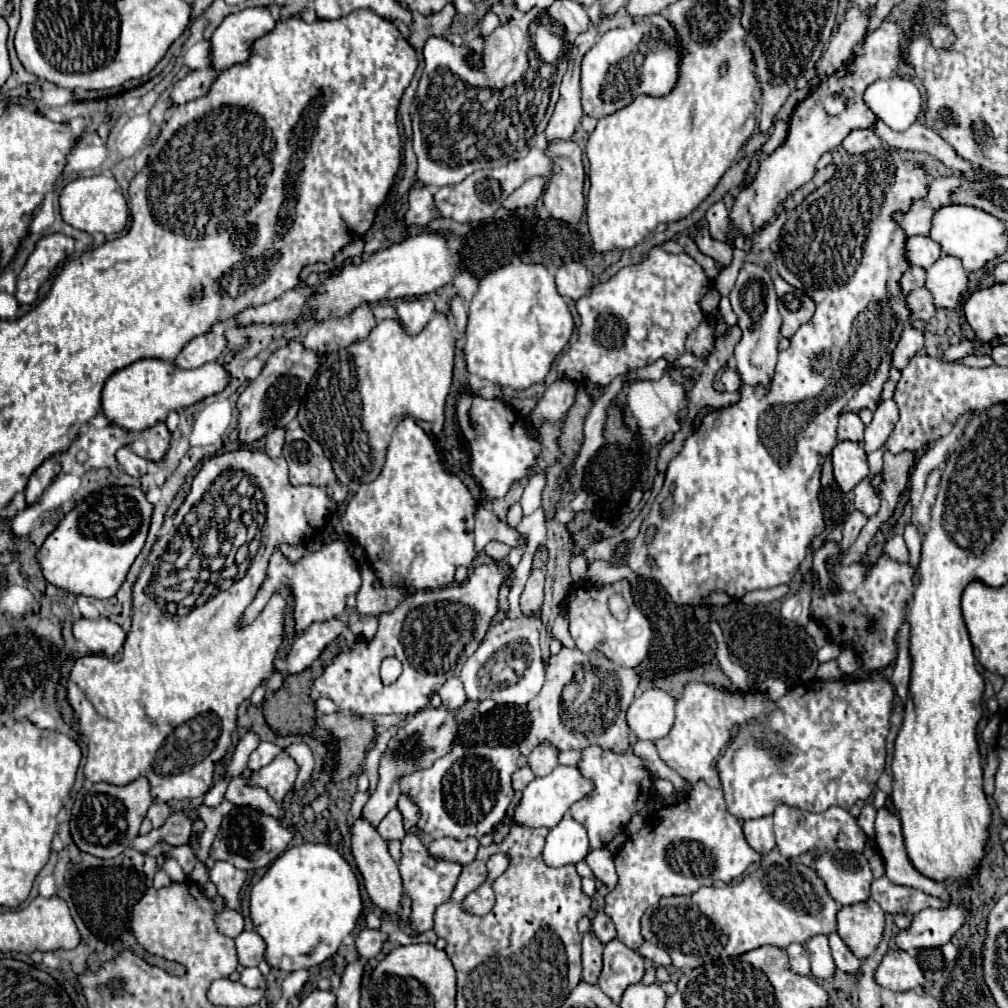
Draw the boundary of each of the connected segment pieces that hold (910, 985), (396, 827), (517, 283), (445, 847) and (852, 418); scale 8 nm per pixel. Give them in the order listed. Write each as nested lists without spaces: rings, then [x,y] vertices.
[[[889,951],[877,973],[875,979],[881,987],[891,991],[907,991],[907,989],[923,989],[927,983],[925,973],[921,971],[917,959],[907,951]]]
[[[391,809],[387,813],[387,817],[379,823],[377,827],[377,833],[385,839],[385,841],[393,841],[393,839],[403,839],[405,837],[405,829],[403,829],[403,819],[401,819],[401,813],[395,809]]]
[[[514,257],[505,267],[483,277],[477,295],[471,299],[469,323],[465,331],[467,371],[499,387],[509,387],[515,391],[527,389],[529,385],[541,383],[547,377],[555,357],[569,343],[573,329],[573,315],[557,291],[555,277],[542,264],[523,263],[519,257]]]
[[[469,837],[467,841],[453,841],[453,839],[433,839],[427,845],[431,857],[435,859],[445,859],[451,863],[459,863],[459,865],[469,865],[479,849],[479,841]]]
[[[843,413],[839,417],[839,427],[837,427],[837,437],[839,441],[855,441],[861,443],[865,433],[865,425],[861,423],[859,415],[855,413]]]

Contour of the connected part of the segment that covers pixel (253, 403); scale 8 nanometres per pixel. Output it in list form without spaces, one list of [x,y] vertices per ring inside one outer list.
[[[289,341],[285,347],[277,349],[265,363],[265,369],[259,379],[251,381],[247,389],[239,395],[239,439],[243,443],[253,443],[259,437],[267,435],[271,429],[285,427],[297,415],[303,393],[315,371],[321,365],[321,357],[315,351],[309,351],[299,341]]]

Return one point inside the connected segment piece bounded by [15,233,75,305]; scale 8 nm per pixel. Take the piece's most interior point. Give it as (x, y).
(53, 249)

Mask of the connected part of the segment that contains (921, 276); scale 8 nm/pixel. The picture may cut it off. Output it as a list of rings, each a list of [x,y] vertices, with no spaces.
[[[911,267],[903,277],[901,277],[901,289],[903,293],[911,293],[913,289],[919,289],[925,285],[925,269]]]

